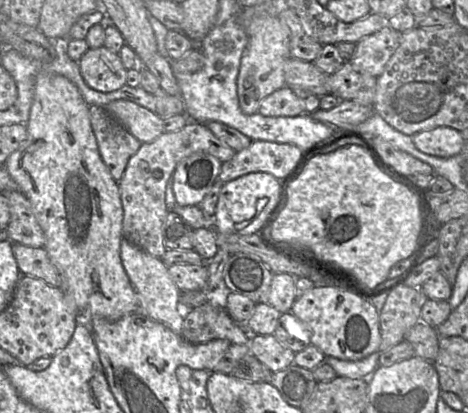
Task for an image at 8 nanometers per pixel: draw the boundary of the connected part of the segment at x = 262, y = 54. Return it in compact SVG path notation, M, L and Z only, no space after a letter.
M259 16L246 26L248 44L242 55L237 77L239 106L244 114L258 113L261 101L284 87L284 66L290 57L290 29L277 16Z

